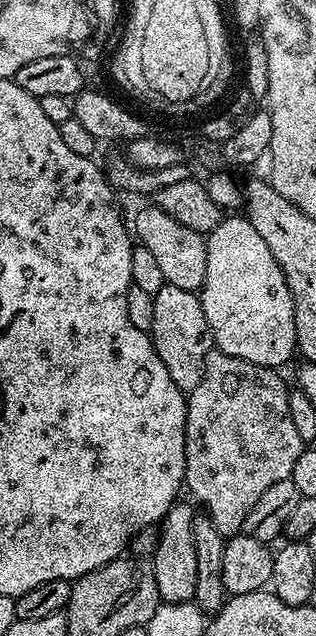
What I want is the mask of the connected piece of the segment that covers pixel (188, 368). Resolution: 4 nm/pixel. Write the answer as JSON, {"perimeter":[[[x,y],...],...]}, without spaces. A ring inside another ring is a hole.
{"perimeter":[[[164,283],[162,290],[158,290],[158,294],[154,296],[154,326],[150,335],[158,358],[162,358],[162,366],[166,366],[170,378],[174,378],[174,386],[178,386],[185,394],[192,392],[194,386],[198,386],[198,382],[202,382],[206,354],[213,351],[214,348],[212,335],[208,332],[206,314],[202,314],[202,302],[199,295],[190,290],[182,290],[173,284]]]}

